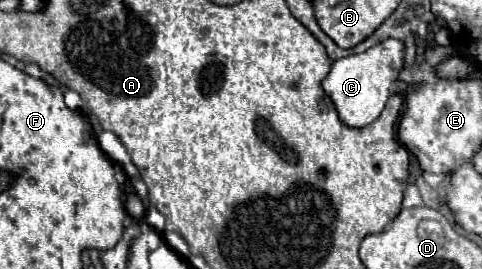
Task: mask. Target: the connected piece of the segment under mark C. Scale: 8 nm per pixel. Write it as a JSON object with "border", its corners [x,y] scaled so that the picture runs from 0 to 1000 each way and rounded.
{"border":[[[807,141],[753,201],[724,201],[691,230],[666,320],[674,349],[691,372],[712,461],[728,476],[753,476],[786,439],[803,364],[811,357],[811,312],[824,297],[828,260],[836,253],[836,186],[840,171],[832,149]]]}

